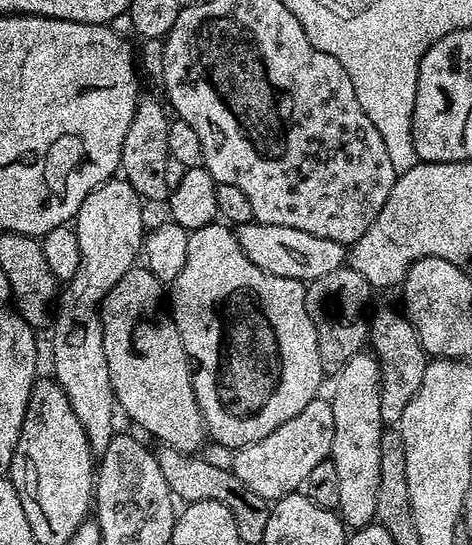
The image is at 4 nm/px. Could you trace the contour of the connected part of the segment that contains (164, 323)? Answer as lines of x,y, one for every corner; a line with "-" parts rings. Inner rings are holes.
145,266
131,268
112,290
102,299
100,309
104,330
104,354
108,358
108,376
112,378
112,390
117,407
126,411
126,416
134,424
139,424
150,436
155,436
159,445
175,448
191,454
199,451
202,443
207,443
206,423
202,421
202,411
194,393
192,361
184,350
180,330
174,325
174,318
164,307
164,285

